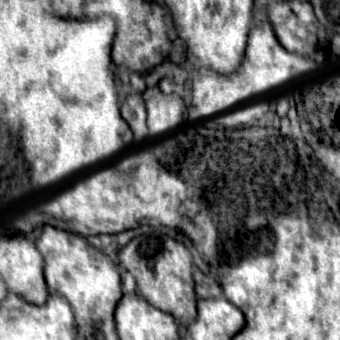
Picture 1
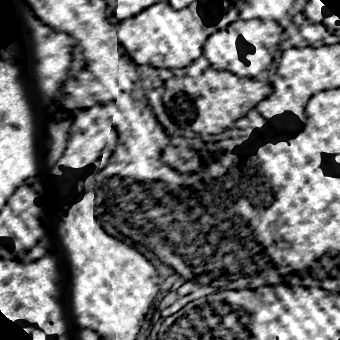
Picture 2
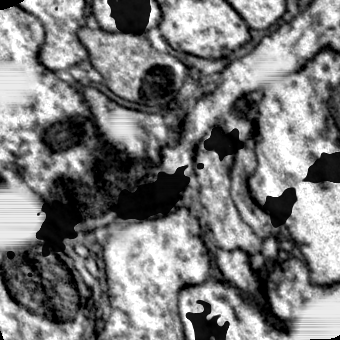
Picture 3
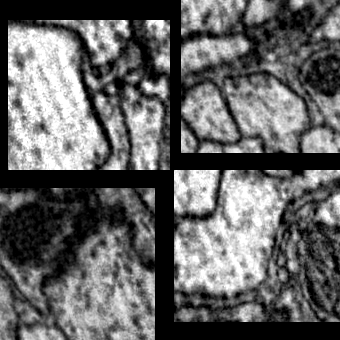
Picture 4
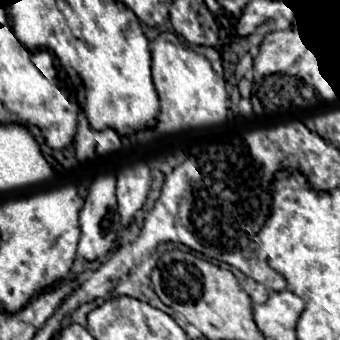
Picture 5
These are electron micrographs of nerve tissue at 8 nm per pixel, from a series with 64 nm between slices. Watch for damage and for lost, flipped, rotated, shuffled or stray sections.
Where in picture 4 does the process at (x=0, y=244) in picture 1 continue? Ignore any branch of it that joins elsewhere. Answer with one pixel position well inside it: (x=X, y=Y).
(x=204, y=107)

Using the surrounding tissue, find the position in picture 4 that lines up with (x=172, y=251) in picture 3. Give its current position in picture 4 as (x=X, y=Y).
(x=203, y=246)

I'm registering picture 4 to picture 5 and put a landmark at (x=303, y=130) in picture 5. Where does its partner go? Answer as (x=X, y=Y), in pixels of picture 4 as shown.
(x=138, y=212)

